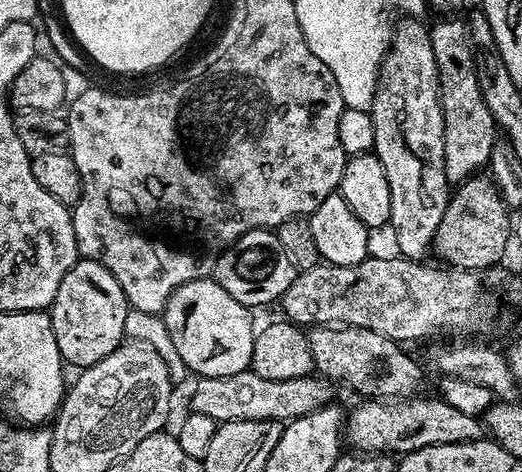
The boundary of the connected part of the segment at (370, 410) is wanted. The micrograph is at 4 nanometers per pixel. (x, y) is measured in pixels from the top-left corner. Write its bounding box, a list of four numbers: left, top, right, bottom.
[343,395,486,455]

